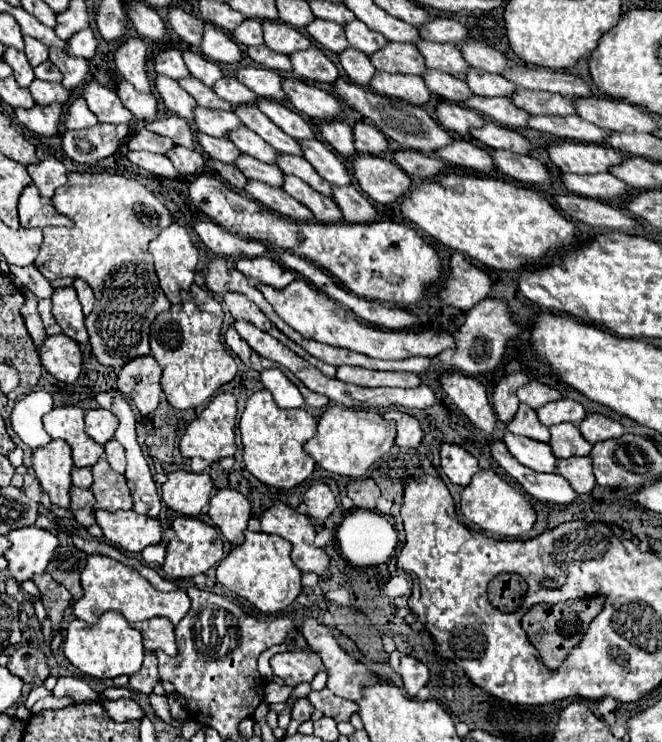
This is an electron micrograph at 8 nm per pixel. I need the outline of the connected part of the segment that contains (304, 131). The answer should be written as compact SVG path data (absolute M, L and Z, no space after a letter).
M259 98L257 106L259 106L259 110L263 110L269 116L269 120L273 124L277 124L291 138L295 138L295 140L315 138L315 132L311 130L311 126L291 108L283 106L279 102L273 102L273 100L265 100L265 98Z

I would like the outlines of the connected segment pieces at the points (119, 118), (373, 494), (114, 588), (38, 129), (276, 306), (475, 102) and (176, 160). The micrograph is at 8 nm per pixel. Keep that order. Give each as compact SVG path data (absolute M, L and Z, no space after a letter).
M89 82L83 88L83 98L87 100L89 110L99 118L99 122L113 122L113 124L129 124L131 122L131 112L127 112L127 108L121 104L119 96L97 84L97 82Z
M355 478L347 486L347 494L353 500L355 508L375 510L375 502L381 496L381 490L371 478Z
M93 554L87 558L87 566L81 572L81 586L85 594L73 602L73 614L91 624L95 624L97 618L107 610L121 612L129 624L141 622L153 616L167 616L173 624L177 624L191 606L185 590L159 592L137 570L101 554Z
M35 104L31 110L17 108L15 114L17 114L17 120L35 134L41 134L41 136L59 134L59 120L63 114L61 104L51 104L51 106Z
M293 280L289 286L277 290L271 286L257 284L261 294L271 302L273 310L301 336L337 346L347 348L371 358L379 360L405 360L411 356L427 356L435 358L439 352L447 348L455 348L455 338L447 330L433 330L433 328L421 328L421 330L383 330L377 326L369 326L353 318L353 312L347 308L337 306L331 298L327 298L323 292L319 292L315 286L311 286L307 280Z
M473 96L465 102L469 108L477 110L485 118L489 118L495 124L507 126L507 128L525 128L529 124L529 114L519 110L509 98L483 98Z
M177 146L173 148L169 154L169 160L173 162L173 166L183 174L183 176L197 176L197 174L203 174L205 172L205 156L197 150L189 150L189 148L183 148L183 146Z

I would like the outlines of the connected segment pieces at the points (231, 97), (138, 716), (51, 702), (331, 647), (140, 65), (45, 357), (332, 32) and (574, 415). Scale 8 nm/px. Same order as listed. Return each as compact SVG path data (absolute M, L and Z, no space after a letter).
M223 76L219 80L219 84L213 86L213 90L215 90L217 96L221 96L227 102L231 102L233 106L253 104L259 98L255 92L251 92L247 86L243 86L237 78L227 78L227 76Z
M119 698L119 700L99 700L105 708L105 712L115 722L127 722L127 720L143 720L145 712L143 708L131 700L131 698Z
M47 696L37 701L32 707L31 712L36 714L46 709L61 709L72 704L75 704L74 700L67 696L63 698Z
M305 620L301 630L311 650L315 650L321 656L329 672L327 688L341 698L357 702L361 698L363 684L365 686L373 684L377 674L367 670L361 662L351 658L347 652L343 652L335 642L333 632L329 632L329 628L325 628L319 620Z
M129 38L117 48L115 64L121 76L139 92L151 92L151 80L147 76L147 48L139 38Z
M57 334L47 336L45 342L39 346L39 358L43 368L61 382L75 382L81 372L83 352L81 346L75 344L69 336Z
M315 18L307 26L307 32L315 42L319 42L323 48L327 48L327 50L331 50L335 54L347 50L347 46L349 46L349 42L347 42L347 38L343 34L343 26L339 26L335 22L325 22L325 20Z
M561 398L557 402L549 402L541 408L537 408L537 414L539 414L539 420L545 426L555 426L555 424L561 424L561 422L579 424L587 416L587 410L577 400Z

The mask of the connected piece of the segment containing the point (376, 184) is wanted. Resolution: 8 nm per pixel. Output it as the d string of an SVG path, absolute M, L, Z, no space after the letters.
M357 156L353 160L353 174L361 190L379 204L399 202L413 186L413 178L397 164L379 156Z

